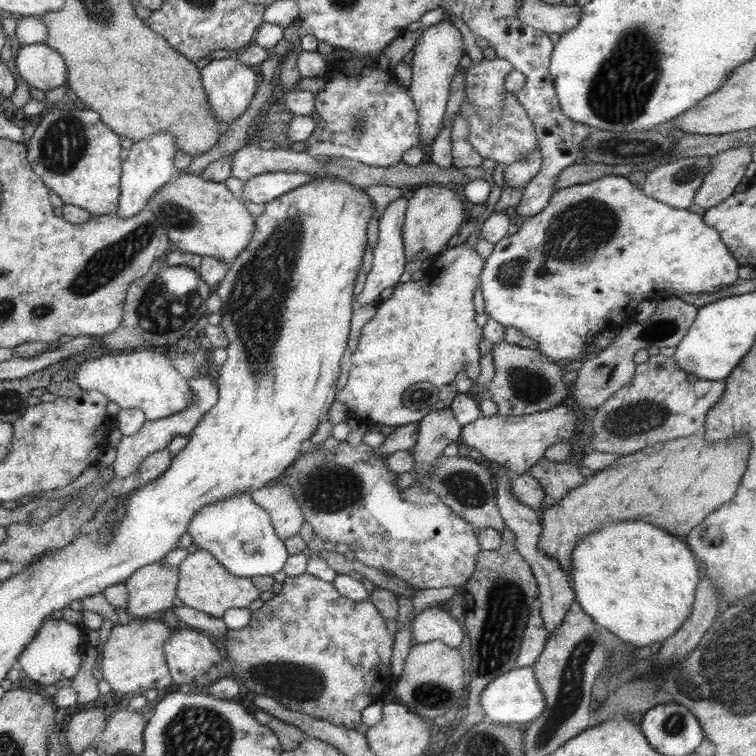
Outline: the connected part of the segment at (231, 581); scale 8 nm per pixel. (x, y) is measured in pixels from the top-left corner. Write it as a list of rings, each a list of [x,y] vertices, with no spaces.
[[[197,549],[194,553],[190,553],[180,562],[179,568],[181,574],[177,597],[186,607],[204,612],[213,618],[222,619],[224,612],[230,608],[246,608],[260,596],[259,588],[251,578],[234,576],[208,550]]]

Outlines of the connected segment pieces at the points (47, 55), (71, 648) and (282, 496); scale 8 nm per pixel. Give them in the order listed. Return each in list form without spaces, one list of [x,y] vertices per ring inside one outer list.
[[[45,42],[21,45],[14,60],[21,78],[44,92],[64,85],[67,80],[62,55]]]
[[[48,619],[36,635],[33,643],[18,659],[20,671],[37,685],[61,685],[76,677],[82,665],[83,628],[69,624],[63,619]]]
[[[278,483],[266,485],[251,494],[253,500],[269,512],[273,527],[282,540],[292,538],[304,524],[304,513],[294,497],[292,488]]]

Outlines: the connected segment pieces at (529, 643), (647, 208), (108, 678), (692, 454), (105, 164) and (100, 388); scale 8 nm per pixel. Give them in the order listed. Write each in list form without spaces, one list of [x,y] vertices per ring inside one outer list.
[[[540,607],[534,608],[521,641],[521,650],[515,668],[533,667],[533,664],[544,651],[548,638],[549,633],[546,631],[541,618]]]
[[[606,175],[598,180],[592,180],[586,184],[560,189],[553,194],[549,207],[536,216],[520,221],[520,228],[512,236],[505,236],[495,244],[489,258],[486,260],[485,272],[481,273],[482,294],[485,300],[485,314],[490,315],[504,328],[514,327],[534,342],[538,342],[535,349],[542,352],[544,356],[550,356],[552,360],[578,360],[584,358],[584,350],[594,344],[595,335],[600,332],[614,329],[622,329],[632,324],[635,319],[638,304],[644,300],[659,300],[664,297],[679,296],[682,293],[690,292],[717,292],[737,282],[738,269],[740,265],[729,252],[721,233],[713,226],[707,224],[704,216],[688,211],[687,208],[674,208],[662,201],[654,200],[653,197],[645,196],[642,188],[622,176]]]
[[[133,619],[124,626],[112,627],[112,633],[103,646],[101,672],[104,680],[112,688],[113,698],[122,699],[126,694],[146,690],[162,693],[173,684],[164,648],[170,636],[172,628],[157,620]]]
[[[697,433],[654,444],[632,456],[618,456],[614,464],[587,477],[581,487],[543,512],[540,548],[571,576],[578,542],[606,524],[638,520],[640,514],[642,522],[658,524],[658,528],[666,528],[666,532],[674,532],[674,536],[686,536],[708,514],[712,515],[734,498],[749,466],[748,458],[750,439],[746,435],[708,442],[703,434]]]
[[[68,104],[65,105],[64,108],[54,109],[50,113],[46,114],[46,116],[42,117],[40,124],[38,124],[38,128],[36,128],[34,136],[30,138],[30,144],[27,146],[27,160],[29,161],[32,171],[42,181],[44,181],[44,184],[49,191],[53,191],[63,201],[63,205],[72,204],[74,206],[78,206],[92,215],[116,214],[116,210],[119,210],[118,196],[121,196],[120,172],[123,172],[123,170],[120,170],[120,150],[122,150],[122,146],[120,146],[120,138],[118,138],[118,136],[118,134],[114,134],[113,129],[108,130],[108,126],[104,124],[99,113],[88,108],[79,109],[74,105]]]
[[[155,350],[81,360],[69,379],[76,382],[82,390],[105,393],[109,402],[113,402],[121,410],[139,409],[145,415],[146,421],[178,415],[194,402],[194,393],[188,386],[188,380],[172,366],[168,356]]]

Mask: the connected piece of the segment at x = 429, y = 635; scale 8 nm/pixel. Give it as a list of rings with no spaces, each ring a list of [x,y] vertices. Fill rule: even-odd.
[[[434,605],[416,616],[412,626],[412,636],[415,644],[440,640],[444,645],[457,648],[464,640],[464,630],[450,614],[438,610]]]

